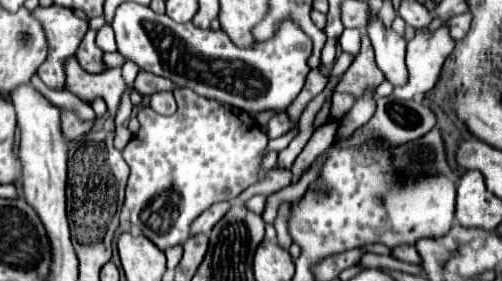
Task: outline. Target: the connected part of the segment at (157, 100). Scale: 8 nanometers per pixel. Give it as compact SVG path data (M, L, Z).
M158 92L152 96L152 102L150 102L152 110L158 112L158 114L164 114L164 116L170 116L176 112L176 100L174 100L174 94L172 92Z

